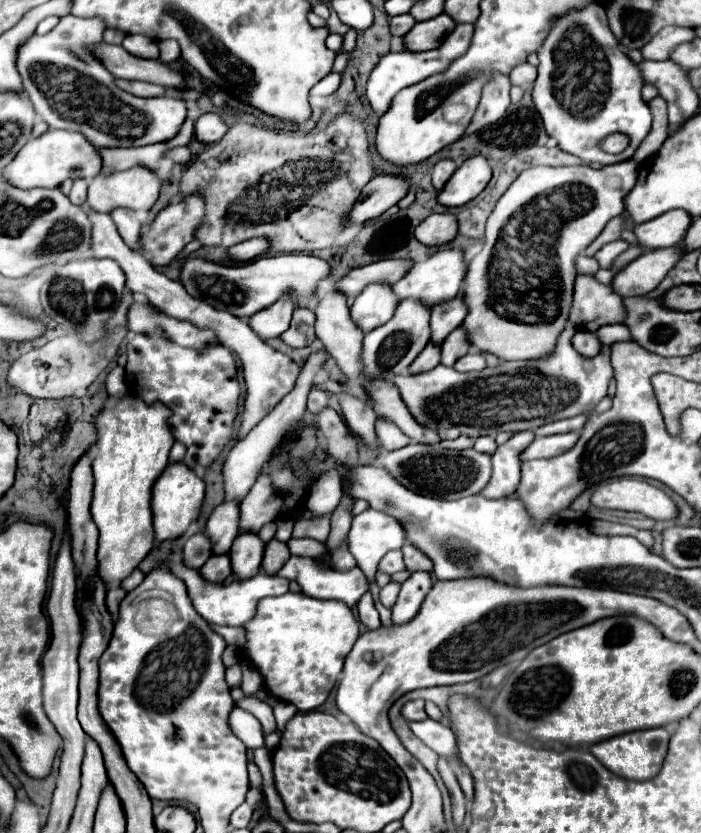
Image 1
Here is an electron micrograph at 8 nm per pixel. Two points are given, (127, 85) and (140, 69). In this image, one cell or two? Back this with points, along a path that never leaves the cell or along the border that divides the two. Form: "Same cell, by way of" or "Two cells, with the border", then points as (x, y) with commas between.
Two cells, with the border (116, 79), (129, 79), (132, 81), (152, 82), (153, 84), (164, 86), (165, 88), (168, 88), (170, 91)

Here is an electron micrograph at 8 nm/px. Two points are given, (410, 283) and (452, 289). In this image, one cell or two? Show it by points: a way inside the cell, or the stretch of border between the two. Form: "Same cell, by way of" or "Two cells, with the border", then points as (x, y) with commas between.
Same cell, by way of (431, 277)

